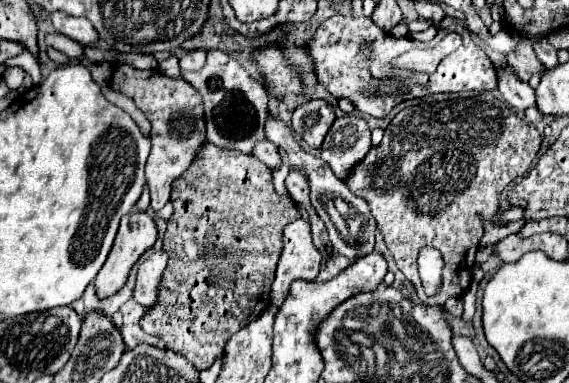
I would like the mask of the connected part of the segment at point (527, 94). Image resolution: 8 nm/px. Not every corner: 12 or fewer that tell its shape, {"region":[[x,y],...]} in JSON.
{"region":[[494,64],[498,90],[516,112],[536,106],[534,88]]}

